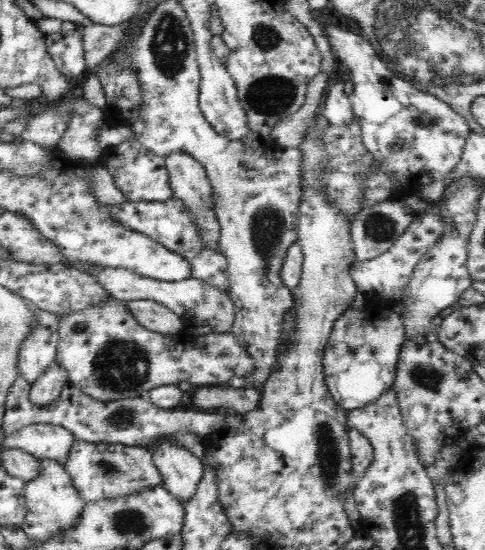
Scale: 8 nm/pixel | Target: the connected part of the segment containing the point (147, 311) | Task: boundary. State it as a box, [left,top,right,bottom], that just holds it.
[125,299,184,335]

